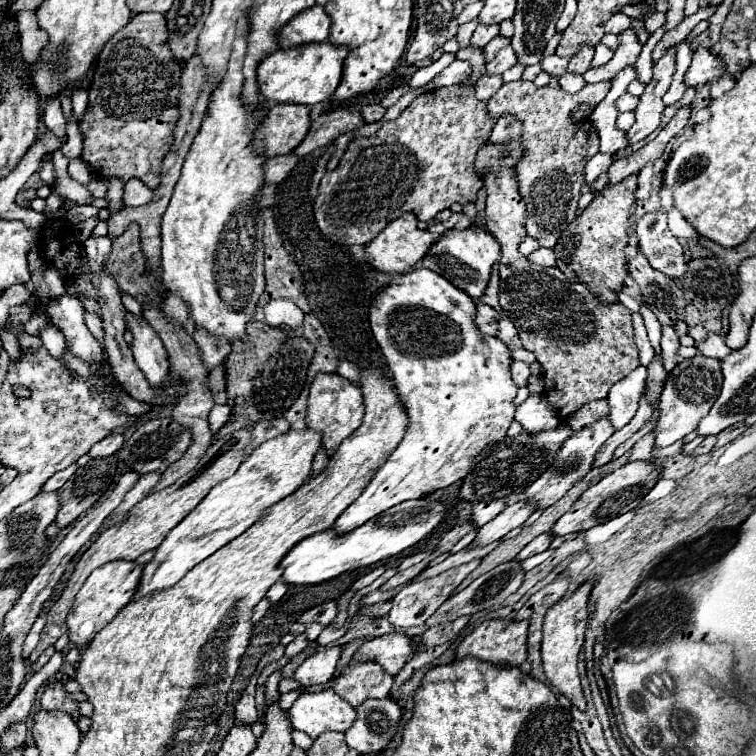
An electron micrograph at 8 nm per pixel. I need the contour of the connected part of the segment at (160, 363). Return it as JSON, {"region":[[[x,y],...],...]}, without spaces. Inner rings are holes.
{"region":[[[127,311],[125,323],[127,323],[127,331],[133,333],[131,349],[139,369],[145,373],[147,381],[153,387],[159,385],[169,371],[167,349],[161,345],[161,339],[157,337],[157,333],[153,333],[153,327],[149,325],[149,321],[145,321],[143,315],[137,317]]]}

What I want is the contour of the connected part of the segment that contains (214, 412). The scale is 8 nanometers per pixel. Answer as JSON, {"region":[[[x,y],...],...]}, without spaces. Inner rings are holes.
{"region":[[[215,404],[209,413],[209,426],[216,435],[220,428],[229,420],[232,415],[232,409],[228,404]]]}

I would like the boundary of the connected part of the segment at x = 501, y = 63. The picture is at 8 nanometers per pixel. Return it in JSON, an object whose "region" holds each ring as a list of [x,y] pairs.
{"region":[[[507,45],[505,49],[501,49],[499,53],[497,53],[497,57],[491,61],[491,63],[487,63],[487,73],[489,75],[503,75],[507,69],[511,69],[513,65],[517,63],[517,55],[513,53],[513,49]]]}

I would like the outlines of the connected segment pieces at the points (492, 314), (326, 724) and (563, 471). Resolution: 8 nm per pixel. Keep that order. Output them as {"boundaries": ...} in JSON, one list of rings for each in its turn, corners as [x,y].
{"boundaries":[[[[477,303],[477,313],[475,313],[475,319],[473,323],[477,325],[477,329],[481,333],[487,333],[487,335],[497,335],[497,327],[499,327],[499,313],[485,305],[485,303]]],[[[331,689],[321,693],[303,693],[289,709],[291,725],[309,737],[325,731],[347,731],[357,719],[357,711]]],[[[607,415],[601,417],[601,419],[597,419],[595,423],[587,425],[585,429],[573,433],[573,435],[565,441],[565,445],[561,445],[561,449],[559,449],[559,453],[557,453],[557,461],[553,461],[553,465],[551,465],[533,485],[529,485],[529,489],[525,491],[527,499],[529,499],[531,503],[537,503],[539,509],[547,509],[549,505],[557,503],[579,479],[583,479],[583,477],[589,473],[589,469],[591,469],[591,465],[593,465],[593,459],[595,459],[595,453],[599,451],[599,447],[601,447],[613,433],[615,433],[615,427],[611,425],[611,421],[609,421]]]]}

